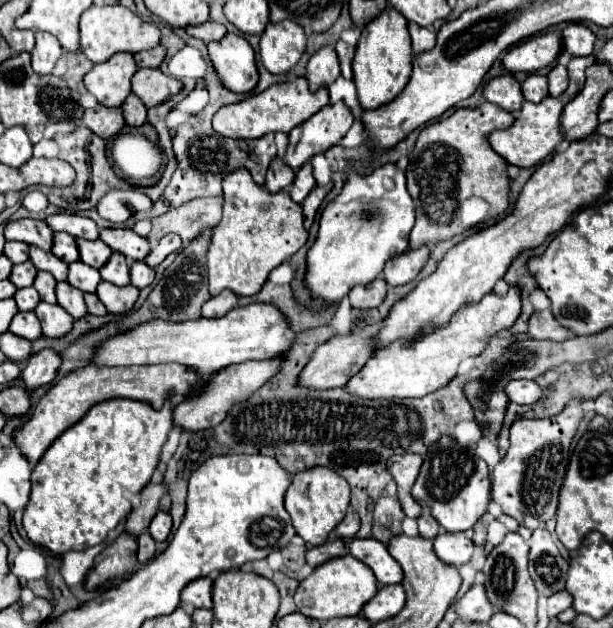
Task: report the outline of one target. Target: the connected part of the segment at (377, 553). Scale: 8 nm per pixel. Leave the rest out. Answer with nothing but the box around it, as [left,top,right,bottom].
[350,538,404,586]

